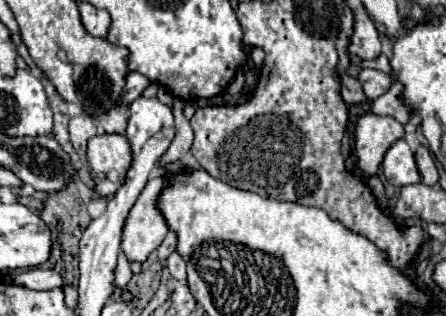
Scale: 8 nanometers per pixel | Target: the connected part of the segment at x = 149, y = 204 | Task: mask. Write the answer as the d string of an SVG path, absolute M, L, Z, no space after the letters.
M153 176L129 210L121 236L121 252L129 262L145 262L147 256L163 242L169 230L163 216L155 208L157 196L163 186L165 178Z

